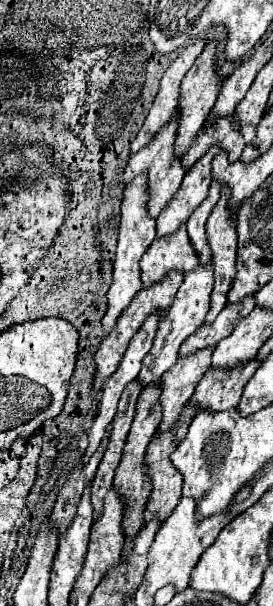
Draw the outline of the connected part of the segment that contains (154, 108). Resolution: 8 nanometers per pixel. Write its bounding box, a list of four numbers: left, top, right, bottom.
[131,39,207,153]

